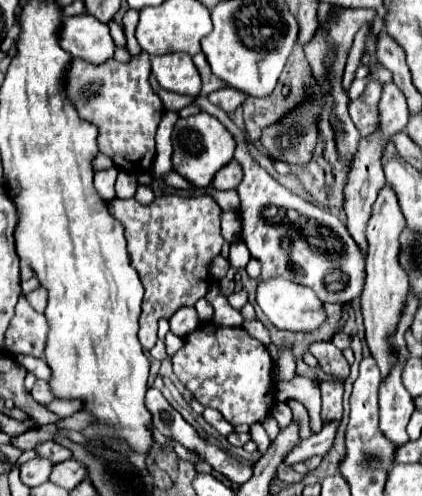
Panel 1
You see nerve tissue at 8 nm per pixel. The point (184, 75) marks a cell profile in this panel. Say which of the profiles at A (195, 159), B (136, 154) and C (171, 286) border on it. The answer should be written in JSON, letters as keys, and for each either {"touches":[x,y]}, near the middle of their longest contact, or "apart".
{"A":"apart","B":{"touches":[151,66]},"C":"apart"}

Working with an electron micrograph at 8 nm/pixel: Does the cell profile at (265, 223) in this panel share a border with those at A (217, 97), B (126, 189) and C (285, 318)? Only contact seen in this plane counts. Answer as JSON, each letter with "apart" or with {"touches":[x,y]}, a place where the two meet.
{"A":{"touches":[216,105]},"B":"apart","C":{"touches":[296,283]}}

